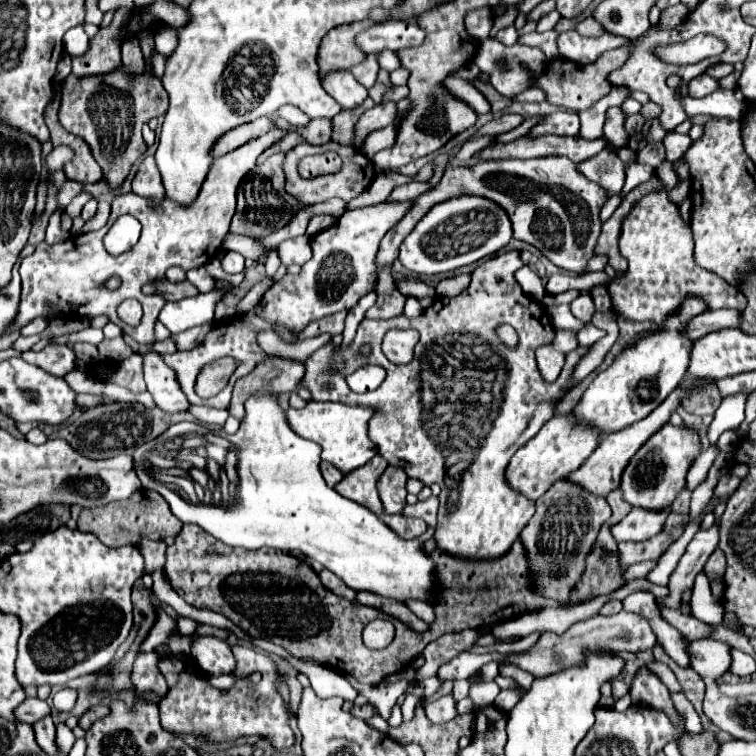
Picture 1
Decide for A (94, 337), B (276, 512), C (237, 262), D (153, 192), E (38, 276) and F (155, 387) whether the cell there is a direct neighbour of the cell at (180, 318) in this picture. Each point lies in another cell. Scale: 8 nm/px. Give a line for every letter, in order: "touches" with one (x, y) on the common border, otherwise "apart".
A: apart
B: apart
C: apart
D: apart
E: touches (160, 310)
F: apart

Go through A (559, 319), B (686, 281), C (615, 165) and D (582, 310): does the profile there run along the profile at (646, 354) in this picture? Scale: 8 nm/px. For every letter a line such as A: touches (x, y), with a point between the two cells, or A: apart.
A: apart
B: touches (681, 303)
C: apart
D: apart

